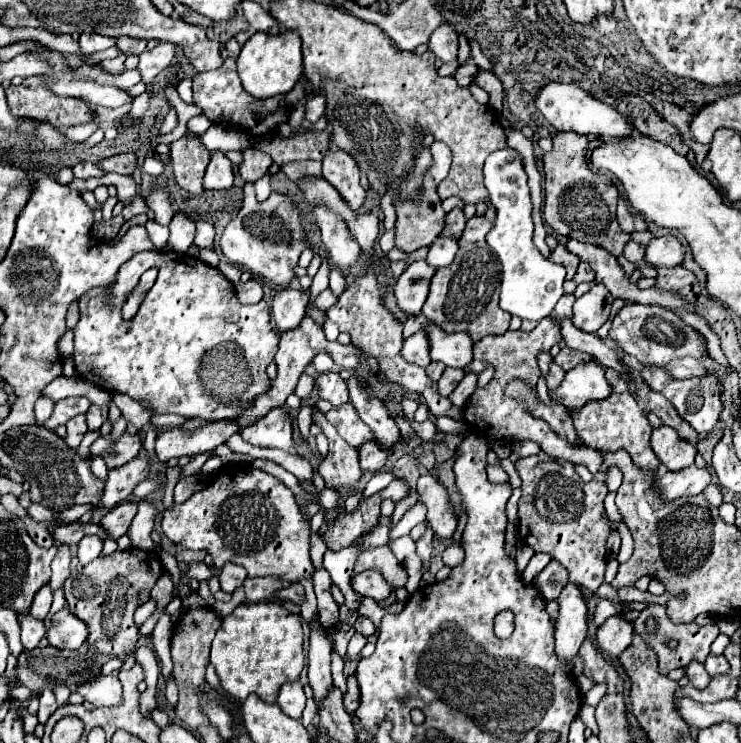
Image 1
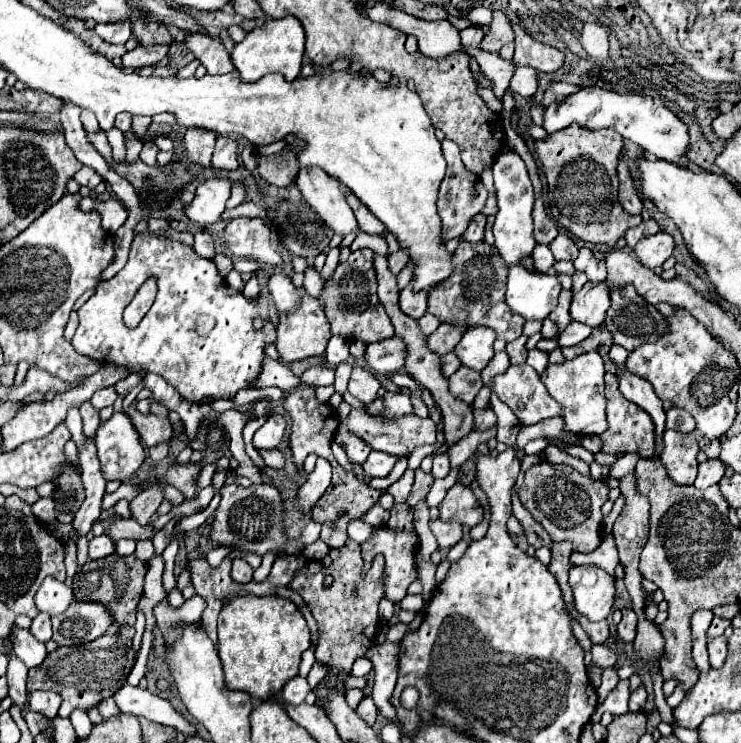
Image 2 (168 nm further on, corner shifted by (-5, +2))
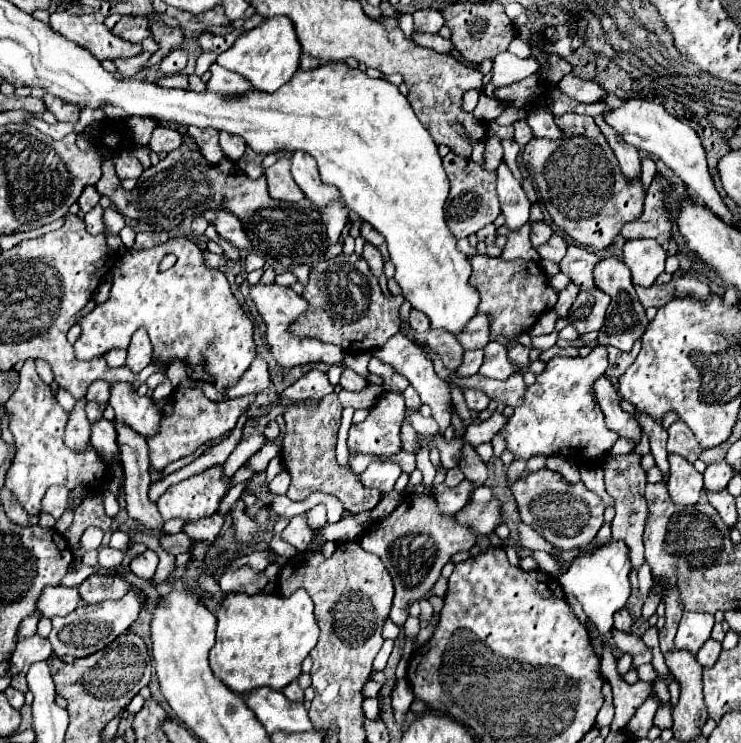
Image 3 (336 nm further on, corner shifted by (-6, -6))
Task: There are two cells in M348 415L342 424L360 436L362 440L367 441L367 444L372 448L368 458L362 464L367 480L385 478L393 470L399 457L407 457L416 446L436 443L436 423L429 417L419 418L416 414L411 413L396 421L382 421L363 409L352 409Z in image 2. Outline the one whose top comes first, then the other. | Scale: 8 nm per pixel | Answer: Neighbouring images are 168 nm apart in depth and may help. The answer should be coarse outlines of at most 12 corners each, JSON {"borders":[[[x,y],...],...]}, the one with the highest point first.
{"borders":[[[352,409],[342,424],[372,450],[407,457],[436,443],[436,423],[382,421]],[[372,450],[362,464],[365,478],[385,478],[399,456]]]}

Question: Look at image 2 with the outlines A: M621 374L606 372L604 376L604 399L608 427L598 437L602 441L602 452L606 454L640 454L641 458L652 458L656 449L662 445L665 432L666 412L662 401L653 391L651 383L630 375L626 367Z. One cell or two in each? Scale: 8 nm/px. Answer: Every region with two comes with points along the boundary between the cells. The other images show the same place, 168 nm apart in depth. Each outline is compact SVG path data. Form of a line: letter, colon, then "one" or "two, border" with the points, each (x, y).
A: two, border (618, 376), (620, 392), (650, 417), (654, 442), (658, 446)

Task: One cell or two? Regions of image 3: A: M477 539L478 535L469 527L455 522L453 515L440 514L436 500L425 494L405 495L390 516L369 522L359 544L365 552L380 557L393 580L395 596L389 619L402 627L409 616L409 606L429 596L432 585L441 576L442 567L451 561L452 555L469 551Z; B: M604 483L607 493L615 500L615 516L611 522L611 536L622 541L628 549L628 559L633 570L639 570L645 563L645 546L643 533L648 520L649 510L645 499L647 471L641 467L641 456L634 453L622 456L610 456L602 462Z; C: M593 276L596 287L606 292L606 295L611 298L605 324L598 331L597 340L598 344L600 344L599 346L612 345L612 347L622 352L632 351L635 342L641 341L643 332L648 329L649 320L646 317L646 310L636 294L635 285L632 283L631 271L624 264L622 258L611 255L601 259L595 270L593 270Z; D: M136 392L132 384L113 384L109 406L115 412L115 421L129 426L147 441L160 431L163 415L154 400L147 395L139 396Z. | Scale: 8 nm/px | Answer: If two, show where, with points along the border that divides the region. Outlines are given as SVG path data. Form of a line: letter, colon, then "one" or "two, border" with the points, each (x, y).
A: one
B: one
C: one
D: one

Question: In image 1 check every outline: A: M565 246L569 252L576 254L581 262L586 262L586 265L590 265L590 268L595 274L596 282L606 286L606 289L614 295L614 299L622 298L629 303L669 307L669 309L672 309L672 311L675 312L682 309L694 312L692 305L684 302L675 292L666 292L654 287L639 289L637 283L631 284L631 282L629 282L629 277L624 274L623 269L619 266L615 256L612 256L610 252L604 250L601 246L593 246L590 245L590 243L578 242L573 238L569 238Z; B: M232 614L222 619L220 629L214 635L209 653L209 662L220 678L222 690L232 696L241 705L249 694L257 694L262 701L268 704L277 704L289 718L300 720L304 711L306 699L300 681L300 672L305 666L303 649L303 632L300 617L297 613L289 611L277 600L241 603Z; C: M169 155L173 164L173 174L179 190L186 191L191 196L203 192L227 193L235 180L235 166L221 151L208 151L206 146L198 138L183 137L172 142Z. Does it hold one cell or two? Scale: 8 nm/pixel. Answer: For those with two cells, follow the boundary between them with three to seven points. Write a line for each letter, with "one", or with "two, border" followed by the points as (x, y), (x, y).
A: one
B: two, border (297, 681), (286, 681), (279, 688), (276, 702)
C: two, border (212, 152), (202, 178), (202, 187), (205, 190)

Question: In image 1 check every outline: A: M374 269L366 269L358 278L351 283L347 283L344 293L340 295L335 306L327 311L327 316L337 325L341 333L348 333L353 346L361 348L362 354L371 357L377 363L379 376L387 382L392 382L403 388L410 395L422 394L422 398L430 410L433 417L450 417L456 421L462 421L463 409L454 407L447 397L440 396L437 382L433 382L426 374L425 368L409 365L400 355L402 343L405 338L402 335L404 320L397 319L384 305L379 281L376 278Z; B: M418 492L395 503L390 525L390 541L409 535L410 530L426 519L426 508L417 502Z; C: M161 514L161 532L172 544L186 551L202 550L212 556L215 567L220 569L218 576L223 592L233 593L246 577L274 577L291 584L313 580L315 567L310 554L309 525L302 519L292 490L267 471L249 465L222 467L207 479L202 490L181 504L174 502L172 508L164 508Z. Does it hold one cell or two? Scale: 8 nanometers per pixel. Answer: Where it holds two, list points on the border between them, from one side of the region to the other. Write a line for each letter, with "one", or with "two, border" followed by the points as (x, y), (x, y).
A: one
B: two, border (417, 503), (400, 518), (391, 530)
C: two, border (220, 570), (227, 562), (238, 563), (245, 569), (247, 576)

